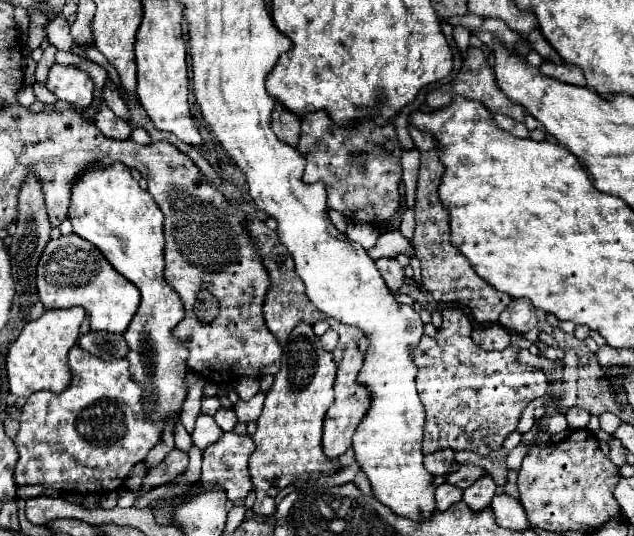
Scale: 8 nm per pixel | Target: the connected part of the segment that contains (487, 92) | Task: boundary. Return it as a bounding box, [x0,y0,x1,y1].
[451,48,525,122]

